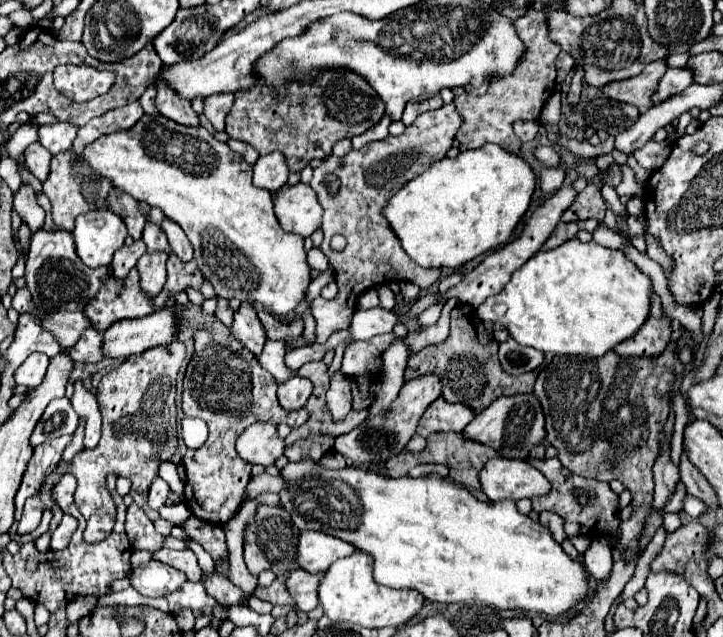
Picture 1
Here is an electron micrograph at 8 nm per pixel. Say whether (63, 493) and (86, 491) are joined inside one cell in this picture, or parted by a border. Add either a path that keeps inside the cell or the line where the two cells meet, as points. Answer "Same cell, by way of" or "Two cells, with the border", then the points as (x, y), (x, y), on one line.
Two cells, with the border (65, 513), (63, 513), (57, 502), (52, 498), (54, 486), (59, 483), (65, 474), (72, 474), (77, 478), (74, 498), (81, 512)

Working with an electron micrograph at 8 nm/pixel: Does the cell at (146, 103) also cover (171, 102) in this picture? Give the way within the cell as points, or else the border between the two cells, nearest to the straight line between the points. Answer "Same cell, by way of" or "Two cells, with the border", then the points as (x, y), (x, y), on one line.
Two cells, with the border (155, 85), (155, 88), (157, 90), (156, 106), (157, 109), (161, 112), (161, 116)

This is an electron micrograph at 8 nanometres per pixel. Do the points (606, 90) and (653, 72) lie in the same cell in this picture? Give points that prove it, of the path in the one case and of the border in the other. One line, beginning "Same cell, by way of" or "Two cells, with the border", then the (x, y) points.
Same cell, by way of (623, 84)

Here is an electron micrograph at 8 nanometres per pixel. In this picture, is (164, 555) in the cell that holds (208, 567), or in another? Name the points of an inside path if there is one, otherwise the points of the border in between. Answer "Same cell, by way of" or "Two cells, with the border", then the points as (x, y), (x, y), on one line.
Two cells, with the border (187, 548), (195, 553), (198, 559), (198, 563), (202, 568), (204, 574)

